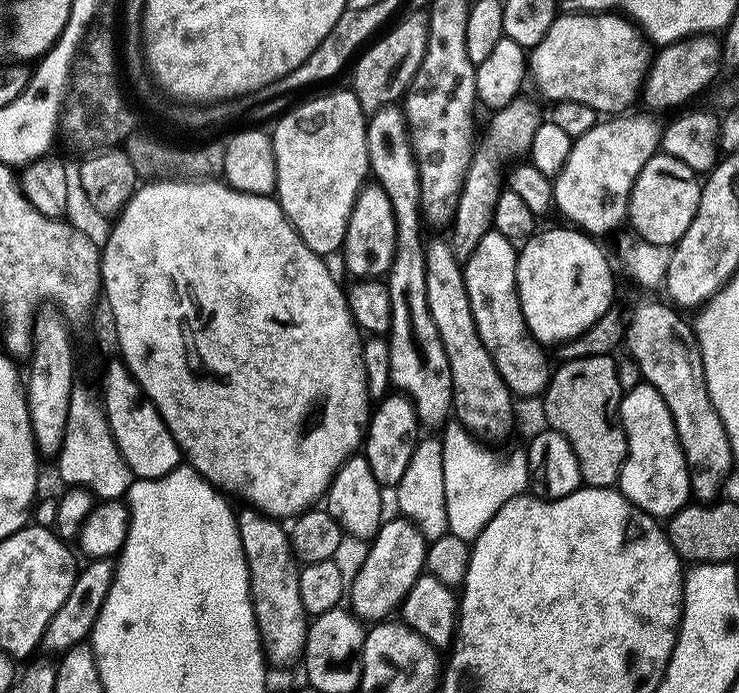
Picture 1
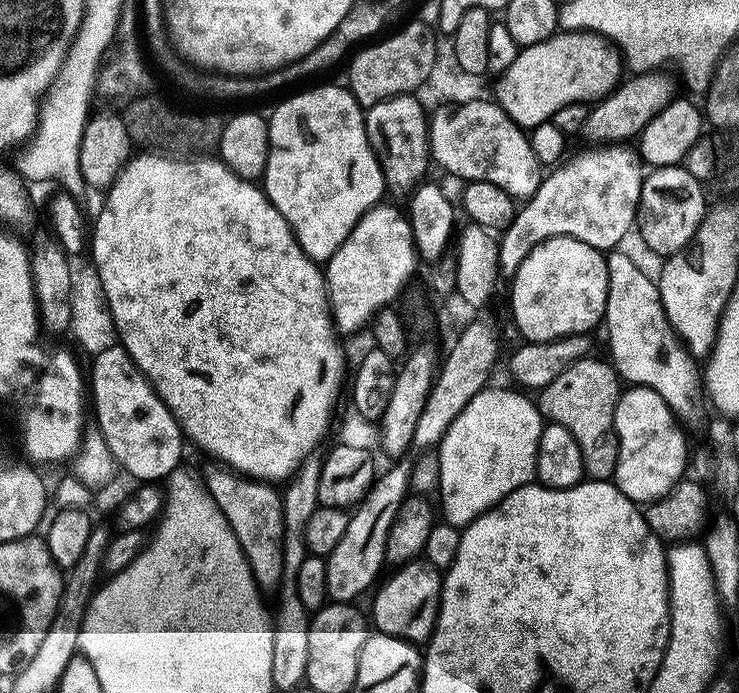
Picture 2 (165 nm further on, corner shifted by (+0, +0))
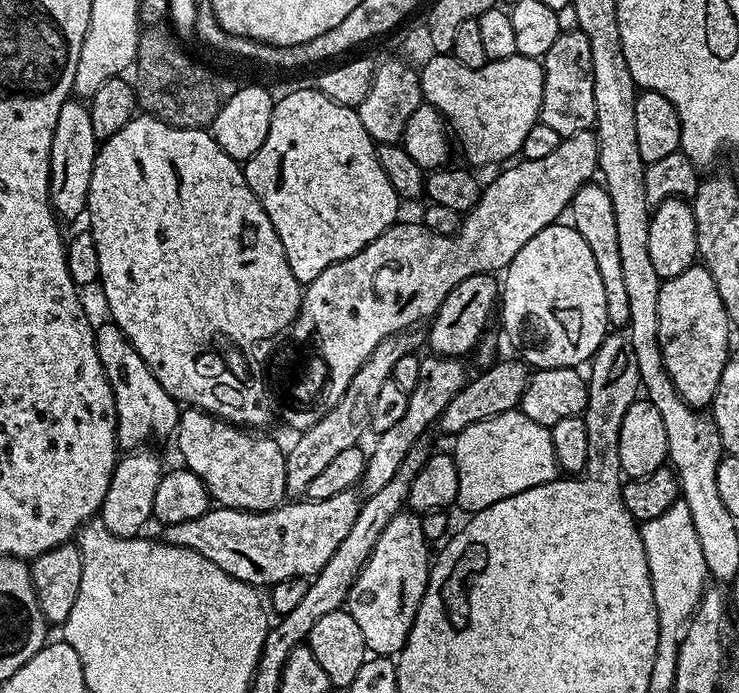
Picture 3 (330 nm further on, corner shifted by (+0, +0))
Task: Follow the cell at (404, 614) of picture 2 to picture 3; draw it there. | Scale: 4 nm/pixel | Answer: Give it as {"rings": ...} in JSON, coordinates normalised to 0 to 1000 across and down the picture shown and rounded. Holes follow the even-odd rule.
{"rings":[[[543,736],[517,765],[501,805],[471,853],[468,880],[490,908],[494,937],[503,947],[540,948],[549,932],[566,874],[576,857],[582,785],[574,778],[570,746]]]}

